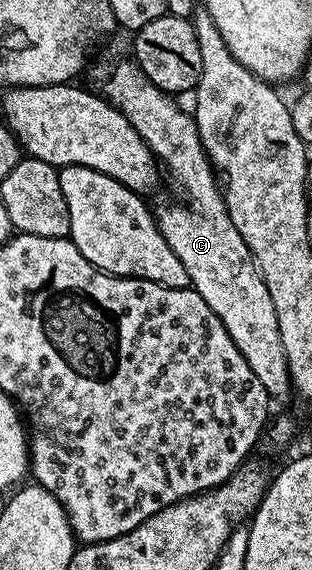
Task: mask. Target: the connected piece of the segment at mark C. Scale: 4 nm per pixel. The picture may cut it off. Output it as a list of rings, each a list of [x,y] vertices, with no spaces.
[[[132,60],[118,63],[109,72],[108,83],[105,84],[104,90],[102,89],[102,94],[112,105],[121,110],[126,120],[130,120],[130,124],[134,124],[142,140],[162,163],[167,177],[169,174],[184,193],[184,202],[178,203],[177,206],[155,207],[154,217],[166,244],[170,244],[170,248],[174,248],[174,256],[182,260],[182,268],[186,268],[191,289],[197,290],[202,300],[206,300],[206,304],[210,304],[212,311],[222,320],[238,352],[242,352],[254,376],[262,380],[262,388],[266,388],[269,399],[276,400],[286,397],[287,394],[291,395],[292,380],[288,377],[288,361],[286,352],[282,348],[282,336],[278,328],[278,316],[274,312],[274,300],[270,300],[270,292],[266,288],[263,276],[260,275],[260,269],[256,267],[256,259],[253,258],[246,240],[242,240],[238,228],[234,228],[234,220],[230,220],[228,205],[224,203],[224,195],[218,185],[218,175],[204,151],[195,117],[184,111],[183,105],[173,95],[159,90]]]

